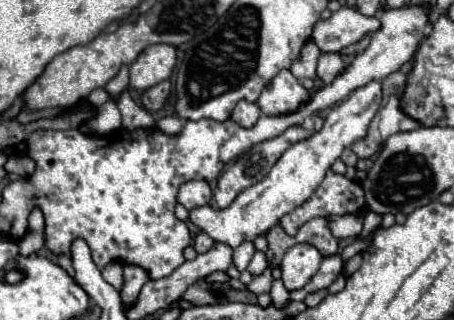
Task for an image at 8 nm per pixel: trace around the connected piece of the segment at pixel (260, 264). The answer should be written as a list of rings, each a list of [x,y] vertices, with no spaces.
[[[257,251],[255,255],[253,255],[253,259],[251,259],[251,263],[249,263],[249,267],[247,267],[247,271],[251,273],[251,275],[261,275],[263,270],[266,269],[266,256],[261,253],[261,251]]]

